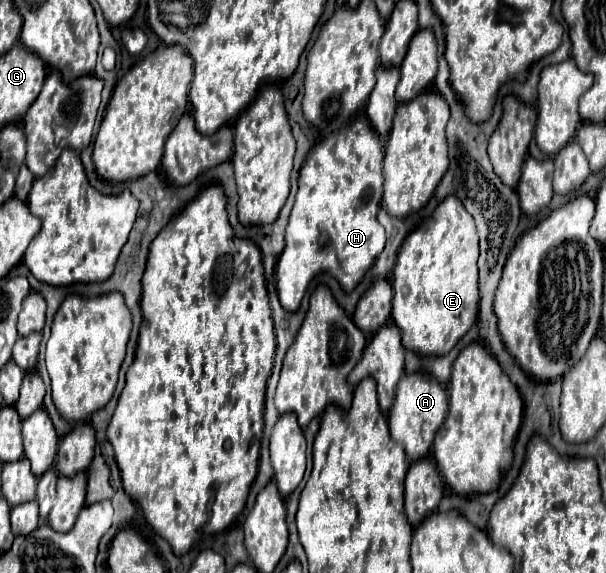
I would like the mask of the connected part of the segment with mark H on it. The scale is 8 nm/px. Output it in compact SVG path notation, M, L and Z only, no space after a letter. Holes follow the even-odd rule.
M357 118L345 130L333 132L331 136L325 138L325 142L319 142L307 154L307 160L299 172L299 190L297 190L295 206L291 210L287 234L285 234L287 246L275 268L275 284L277 284L279 300L287 312L299 310L311 280L321 272L321 260L325 260L325 256L327 256L327 274L333 276L339 282L339 286L349 294L357 288L357 284L363 280L367 270L375 264L377 256L383 252L385 230L377 222L377 212L383 198L383 166L381 164L383 164L381 142L367 118ZM323 232L329 234L329 242L325 244L325 248L319 248L319 236Z

